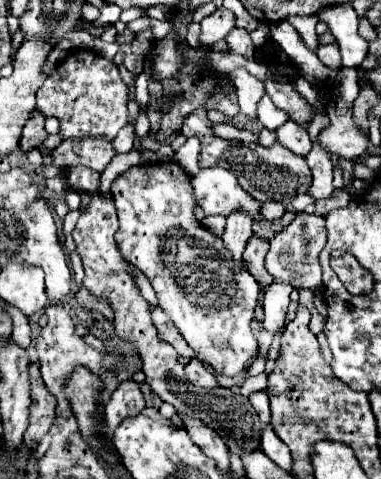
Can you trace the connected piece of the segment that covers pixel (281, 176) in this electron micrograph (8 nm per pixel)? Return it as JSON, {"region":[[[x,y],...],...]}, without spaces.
{"region":[[[196,110],[184,120],[182,134],[196,136],[202,144],[200,156],[198,156],[198,166],[222,166],[230,172],[236,174],[240,186],[250,192],[256,200],[260,202],[282,202],[284,206],[290,206],[292,198],[298,194],[306,194],[308,186],[312,182],[310,168],[302,156],[296,156],[282,144],[274,144],[270,148],[264,148],[260,144],[250,144],[250,142],[240,142],[240,140],[224,140],[214,134],[212,124],[206,118],[204,110]]]}

